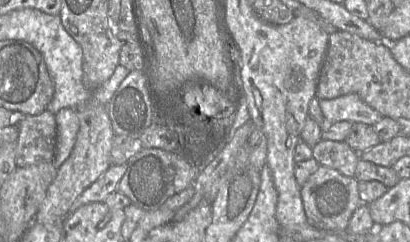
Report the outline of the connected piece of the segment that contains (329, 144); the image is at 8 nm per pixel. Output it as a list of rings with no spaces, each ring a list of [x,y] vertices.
[[[322,139],[312,147],[312,152],[319,165],[333,168],[347,177],[355,177],[359,153],[345,141]]]

